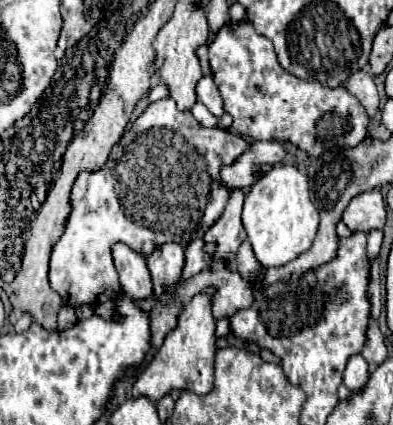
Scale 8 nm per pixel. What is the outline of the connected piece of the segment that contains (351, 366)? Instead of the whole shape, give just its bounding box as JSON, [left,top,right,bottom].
[343,354,369,392]

